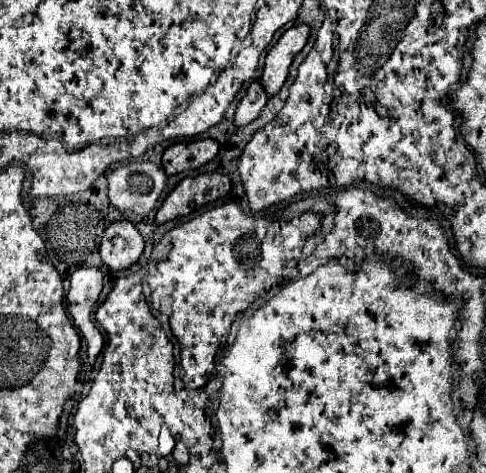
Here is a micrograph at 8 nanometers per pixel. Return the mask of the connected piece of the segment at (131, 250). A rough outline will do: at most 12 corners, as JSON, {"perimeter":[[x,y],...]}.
{"perimeter":[[130,221],[112,223],[100,257],[112,271],[132,267],[144,239]]}

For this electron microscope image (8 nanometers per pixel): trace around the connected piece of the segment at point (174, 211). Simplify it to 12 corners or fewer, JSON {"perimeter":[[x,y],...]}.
{"perimeter":[[220,173],[186,177],[164,199],[154,223],[226,197]]}

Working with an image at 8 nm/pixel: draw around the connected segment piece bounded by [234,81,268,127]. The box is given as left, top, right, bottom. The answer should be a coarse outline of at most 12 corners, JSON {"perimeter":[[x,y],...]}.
{"perimeter":[[258,81],[238,103],[234,125],[246,127],[260,115],[268,95]]}

